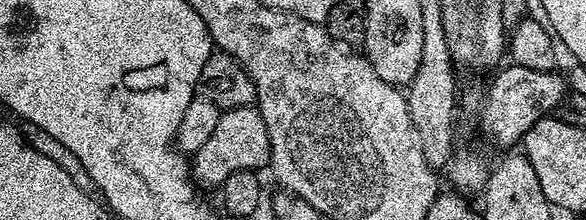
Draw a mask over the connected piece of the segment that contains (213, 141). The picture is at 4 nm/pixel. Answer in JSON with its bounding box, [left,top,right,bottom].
[190,106,271,187]

